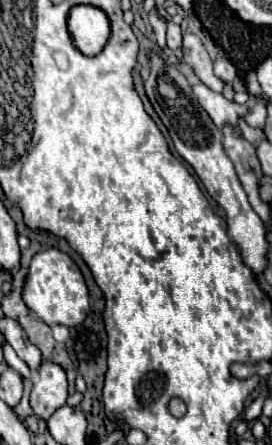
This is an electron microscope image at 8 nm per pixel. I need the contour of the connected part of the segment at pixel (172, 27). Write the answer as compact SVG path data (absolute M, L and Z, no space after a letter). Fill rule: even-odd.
M167 21L167 47L171 51L177 51L181 47L181 39L183 39L183 33L181 33L181 27Z

